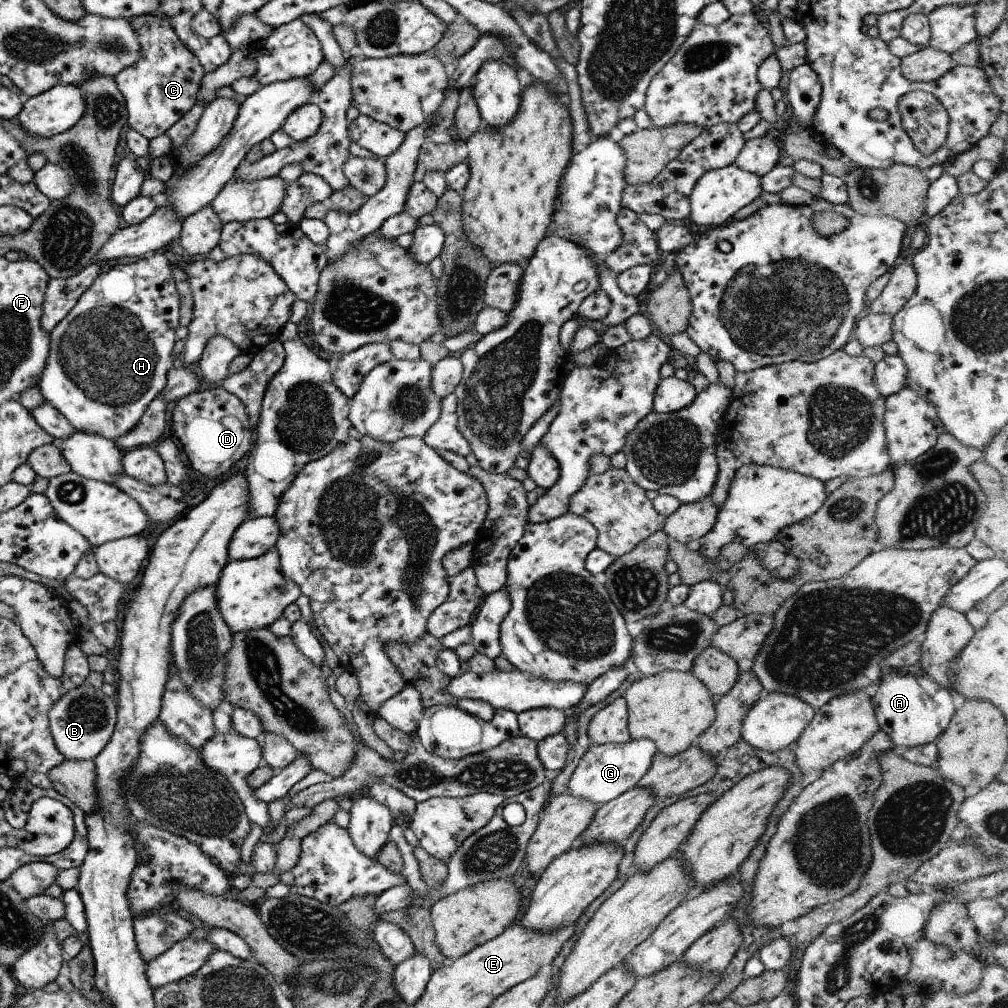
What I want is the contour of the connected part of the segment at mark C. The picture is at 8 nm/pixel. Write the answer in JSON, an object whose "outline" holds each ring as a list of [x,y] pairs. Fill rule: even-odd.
{"outline":[[[134,16],[130,26],[140,42],[140,60],[124,68],[114,80],[124,96],[128,110],[127,125],[148,141],[164,135],[196,104],[196,94],[205,72],[198,58],[184,46],[172,28],[168,16]]]}

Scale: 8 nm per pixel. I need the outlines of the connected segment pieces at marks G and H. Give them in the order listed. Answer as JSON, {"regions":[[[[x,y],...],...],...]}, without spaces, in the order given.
{"regions":[[[[648,738],[631,739],[626,744],[593,745],[574,770],[568,782],[568,794],[594,802],[598,807],[607,804],[636,787],[652,766],[657,751],[656,744]]],[[[149,254],[136,262],[129,264],[118,264],[112,266],[106,273],[96,276],[92,286],[80,296],[76,306],[68,312],[68,315],[50,332],[50,345],[48,358],[43,372],[40,372],[38,386],[44,400],[52,404],[57,412],[72,424],[76,431],[86,432],[87,434],[98,434],[107,440],[116,442],[116,438],[128,434],[142,416],[146,413],[148,406],[155,400],[166,386],[166,374],[172,362],[172,350],[176,344],[176,329],[180,326],[180,298],[175,286],[174,276],[172,276],[172,266],[164,254]]]]}

